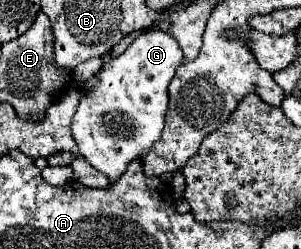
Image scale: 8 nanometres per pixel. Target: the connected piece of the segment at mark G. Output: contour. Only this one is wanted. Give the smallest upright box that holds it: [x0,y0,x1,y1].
[71,30,183,182]

